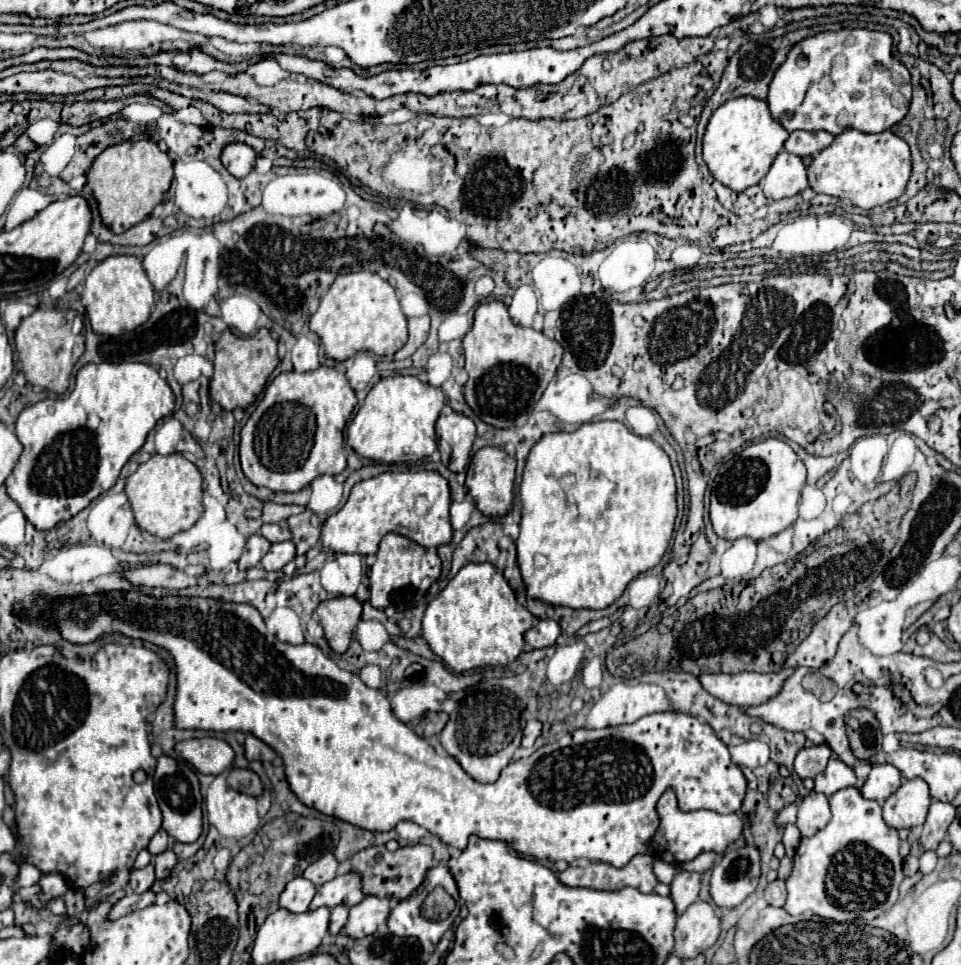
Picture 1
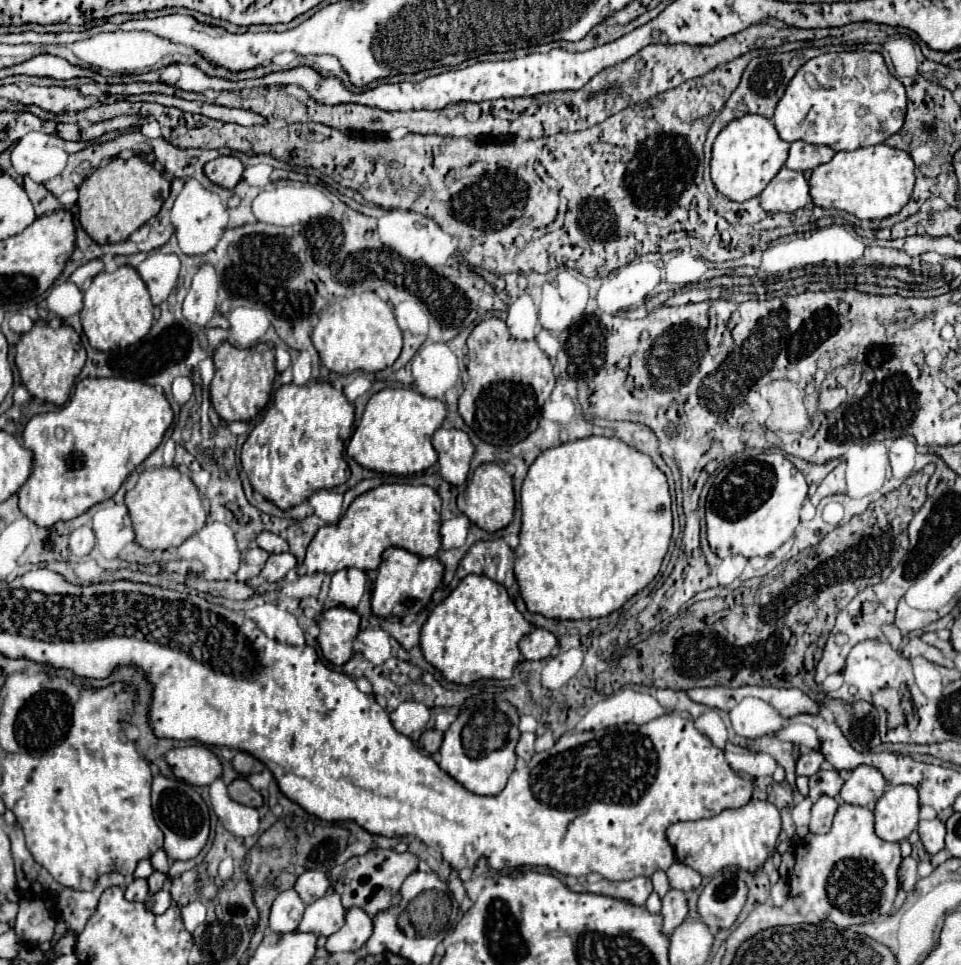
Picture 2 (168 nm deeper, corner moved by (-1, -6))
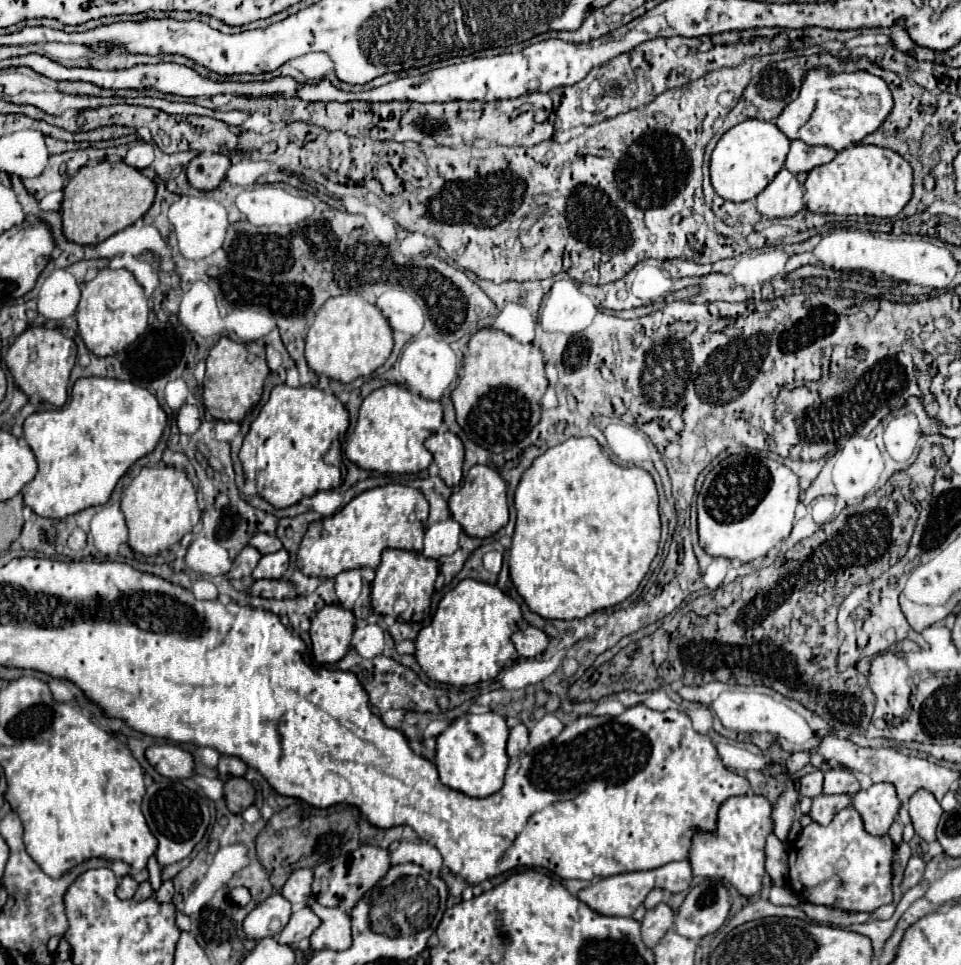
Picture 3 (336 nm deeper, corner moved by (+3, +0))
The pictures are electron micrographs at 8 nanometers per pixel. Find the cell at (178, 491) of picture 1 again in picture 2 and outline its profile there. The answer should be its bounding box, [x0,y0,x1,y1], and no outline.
[126,467,206,551]

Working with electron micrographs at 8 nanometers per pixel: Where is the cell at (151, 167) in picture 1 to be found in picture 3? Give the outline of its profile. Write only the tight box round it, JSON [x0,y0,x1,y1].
[60,161,156,245]

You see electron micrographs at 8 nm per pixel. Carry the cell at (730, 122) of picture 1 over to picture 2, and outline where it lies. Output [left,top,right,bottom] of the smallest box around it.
[712,115,790,201]

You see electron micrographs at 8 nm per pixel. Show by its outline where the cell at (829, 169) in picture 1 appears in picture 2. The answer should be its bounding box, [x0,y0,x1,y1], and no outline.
[810,145,914,219]

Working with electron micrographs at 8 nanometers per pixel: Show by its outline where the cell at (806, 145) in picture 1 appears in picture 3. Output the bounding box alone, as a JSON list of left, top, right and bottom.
[786,141,836,173]

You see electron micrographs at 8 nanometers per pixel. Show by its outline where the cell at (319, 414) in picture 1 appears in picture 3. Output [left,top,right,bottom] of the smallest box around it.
[240,383,348,509]

